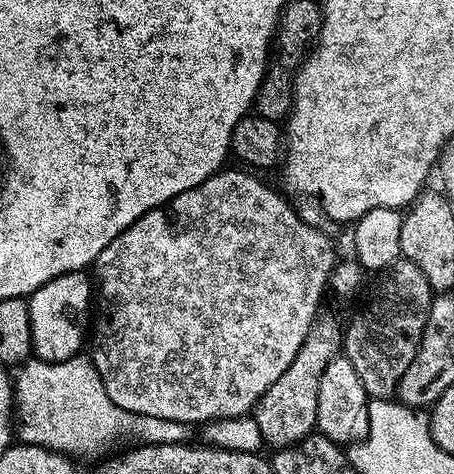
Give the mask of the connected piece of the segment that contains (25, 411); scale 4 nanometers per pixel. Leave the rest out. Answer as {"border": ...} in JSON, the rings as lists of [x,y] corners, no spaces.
{"border":[[[78,354],[71,360],[48,364],[46,360],[30,358],[20,365],[17,376],[17,416],[21,425],[17,432],[20,443],[34,444],[47,448],[50,452],[64,452],[71,458],[85,456],[88,452],[97,452],[104,444],[109,444],[117,435],[133,435],[134,441],[141,444],[187,444],[194,439],[194,425],[175,422],[167,418],[151,418],[147,414],[135,414],[115,406],[111,398],[107,398],[107,390],[103,390],[103,382],[99,374],[91,367],[88,359]]]}

